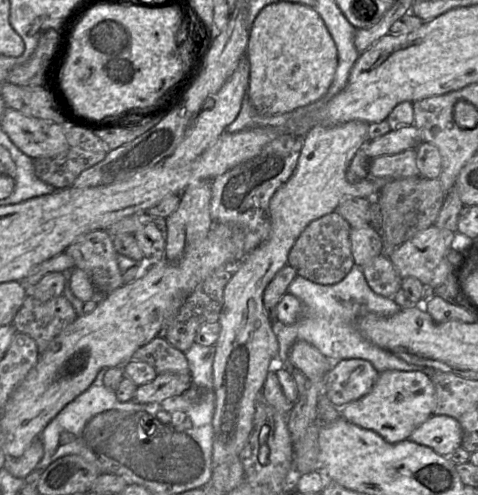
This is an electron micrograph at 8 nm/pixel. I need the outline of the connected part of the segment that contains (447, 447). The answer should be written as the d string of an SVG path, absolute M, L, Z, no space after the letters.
M433 414L408 439L427 446L442 456L450 456L461 446L462 428L451 416Z

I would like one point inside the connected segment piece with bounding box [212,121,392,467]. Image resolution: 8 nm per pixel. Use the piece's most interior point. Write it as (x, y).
(246, 345)

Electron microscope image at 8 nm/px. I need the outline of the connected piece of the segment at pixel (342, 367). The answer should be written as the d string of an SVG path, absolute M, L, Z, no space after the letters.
M367 360L332 361L325 379L324 395L337 408L366 395L373 388L379 372Z

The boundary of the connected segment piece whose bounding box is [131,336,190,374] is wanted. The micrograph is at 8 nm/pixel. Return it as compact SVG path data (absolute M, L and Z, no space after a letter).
M157 336L137 349L131 360L147 362L157 374L167 372L190 374L185 353L173 347L163 336Z

